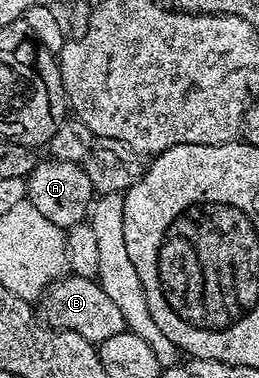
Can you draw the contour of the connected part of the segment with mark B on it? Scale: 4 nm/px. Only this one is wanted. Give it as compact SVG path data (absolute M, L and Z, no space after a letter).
M73 273L57 279L48 287L40 300L40 306L40 319L46 326L56 327L60 331L80 333L80 337L95 345L127 330L124 313L120 313L118 303L112 301L108 293L104 293L102 286L95 280L85 279Z

